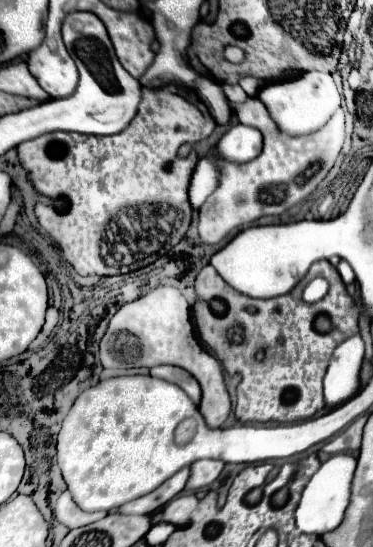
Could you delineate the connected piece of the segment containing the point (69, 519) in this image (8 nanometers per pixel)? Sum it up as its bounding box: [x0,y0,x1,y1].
[53,492,105,528]

